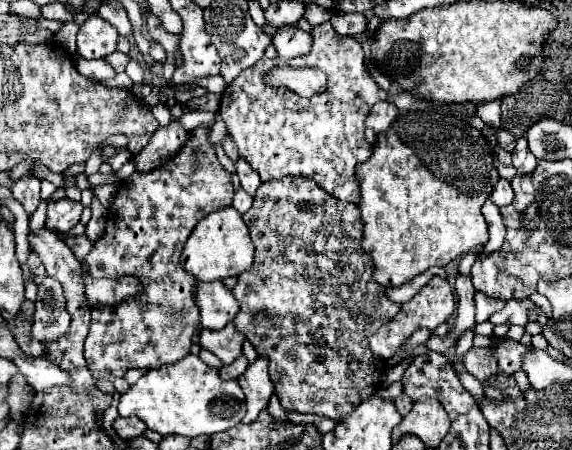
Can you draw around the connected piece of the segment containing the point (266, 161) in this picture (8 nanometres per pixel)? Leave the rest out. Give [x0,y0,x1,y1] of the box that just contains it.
[220,22,386,202]

